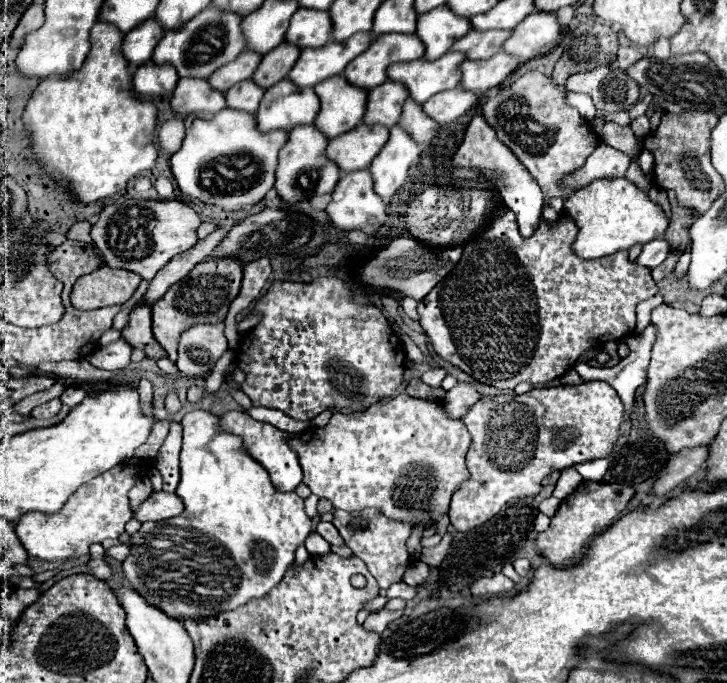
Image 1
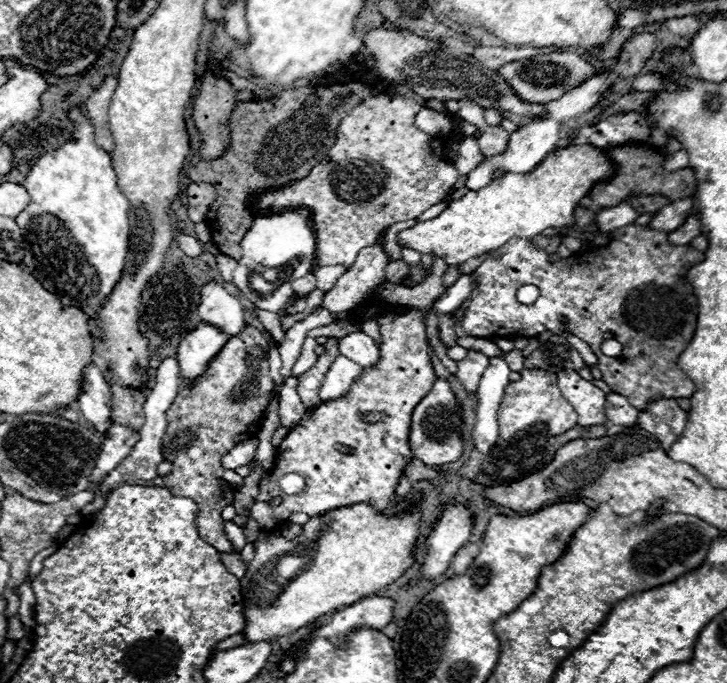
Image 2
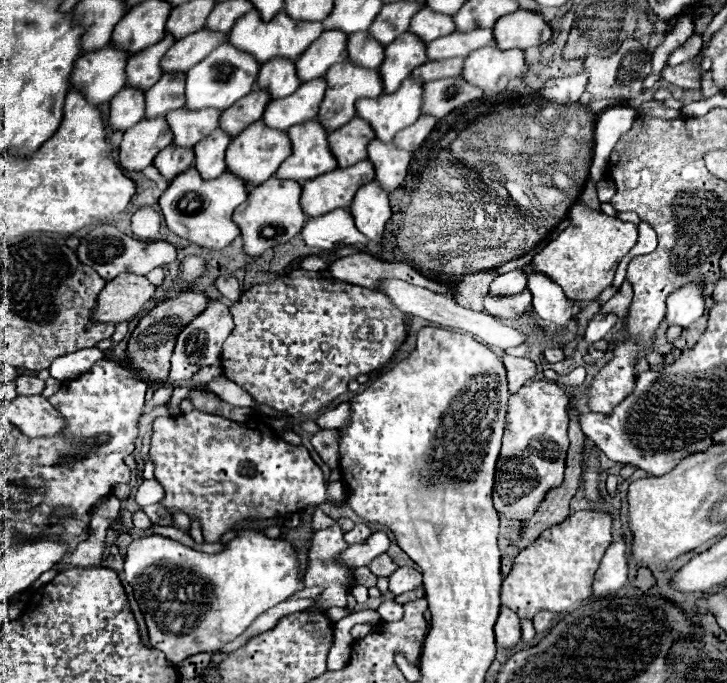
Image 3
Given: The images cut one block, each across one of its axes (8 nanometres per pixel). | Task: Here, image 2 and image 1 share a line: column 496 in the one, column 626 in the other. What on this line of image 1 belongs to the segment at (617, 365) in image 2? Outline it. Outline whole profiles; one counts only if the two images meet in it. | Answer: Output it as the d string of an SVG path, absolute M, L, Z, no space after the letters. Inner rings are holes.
M502 204L496 206L496 214L492 214L490 222L464 244L460 264L418 304L420 324L434 352L482 384L512 390L520 382L550 382L568 372L582 352L602 348L608 340L630 336L636 328L638 302L658 292L650 270L644 270L638 262L630 262L628 250L584 262L584 258L572 254L576 234L576 222L564 212L560 222L544 222L544 218L540 218L536 234L522 238L512 210Z

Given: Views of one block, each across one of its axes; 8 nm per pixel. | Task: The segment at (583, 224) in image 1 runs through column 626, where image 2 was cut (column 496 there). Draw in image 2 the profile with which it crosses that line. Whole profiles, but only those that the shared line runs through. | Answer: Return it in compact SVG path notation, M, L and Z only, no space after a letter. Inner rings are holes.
M596 146L558 148L532 174L506 174L492 180L490 186L468 192L460 200L452 200L448 208L428 222L418 222L414 228L402 230L398 242L420 254L434 252L446 264L462 264L468 258L498 250L510 238L534 238L546 228L562 228L570 224L574 208L592 190L594 184L614 176L616 166L606 152Z

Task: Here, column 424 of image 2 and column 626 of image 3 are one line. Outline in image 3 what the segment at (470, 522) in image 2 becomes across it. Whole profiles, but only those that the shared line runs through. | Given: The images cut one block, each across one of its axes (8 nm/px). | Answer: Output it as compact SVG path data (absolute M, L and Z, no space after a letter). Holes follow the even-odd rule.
M620 538L612 542L600 562L594 582L596 598L610 598L624 586L628 578L628 558L626 558L626 542Z

